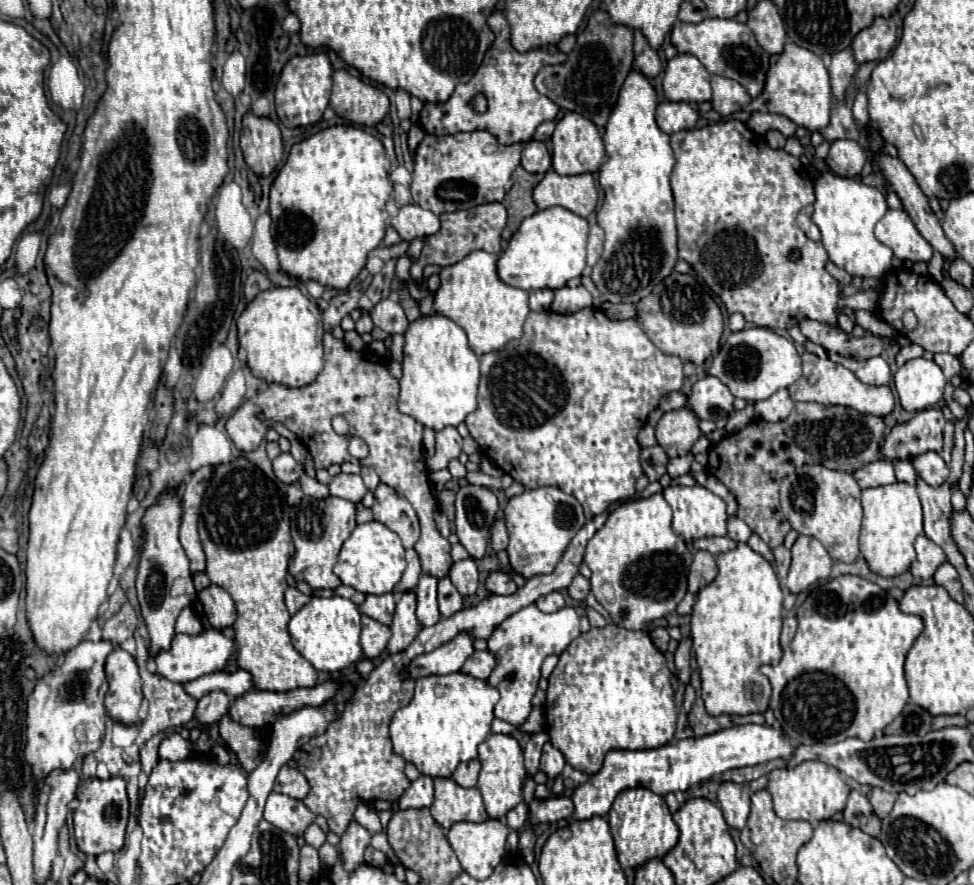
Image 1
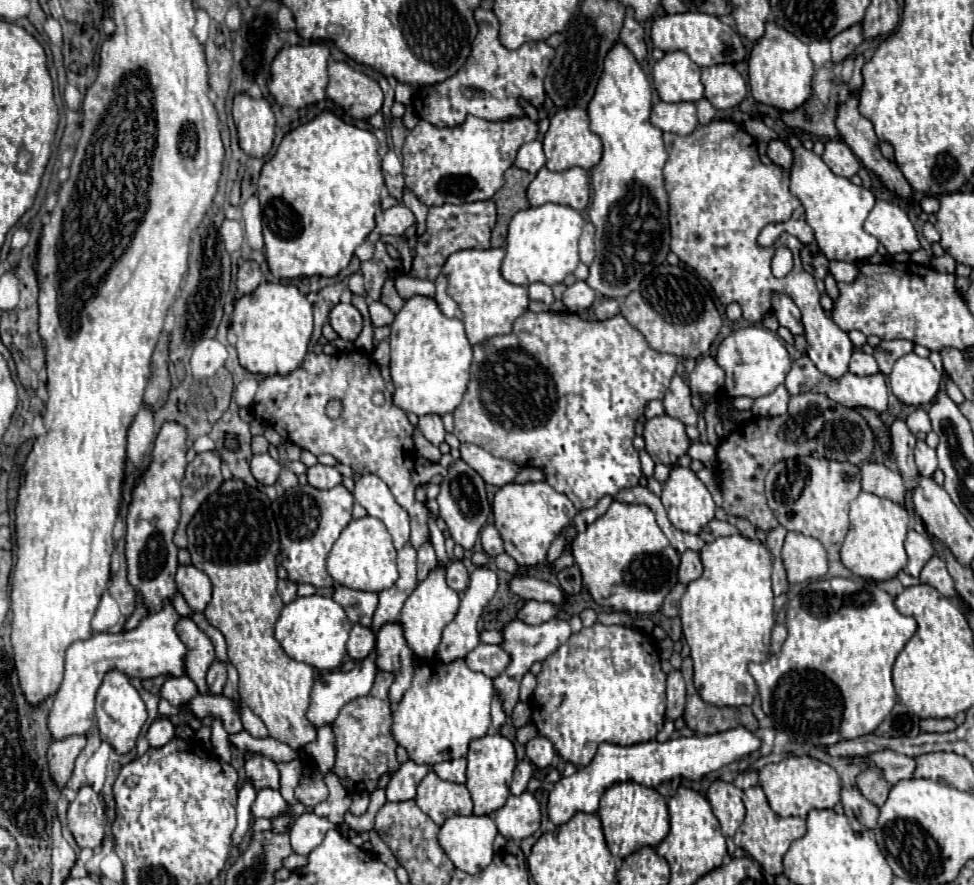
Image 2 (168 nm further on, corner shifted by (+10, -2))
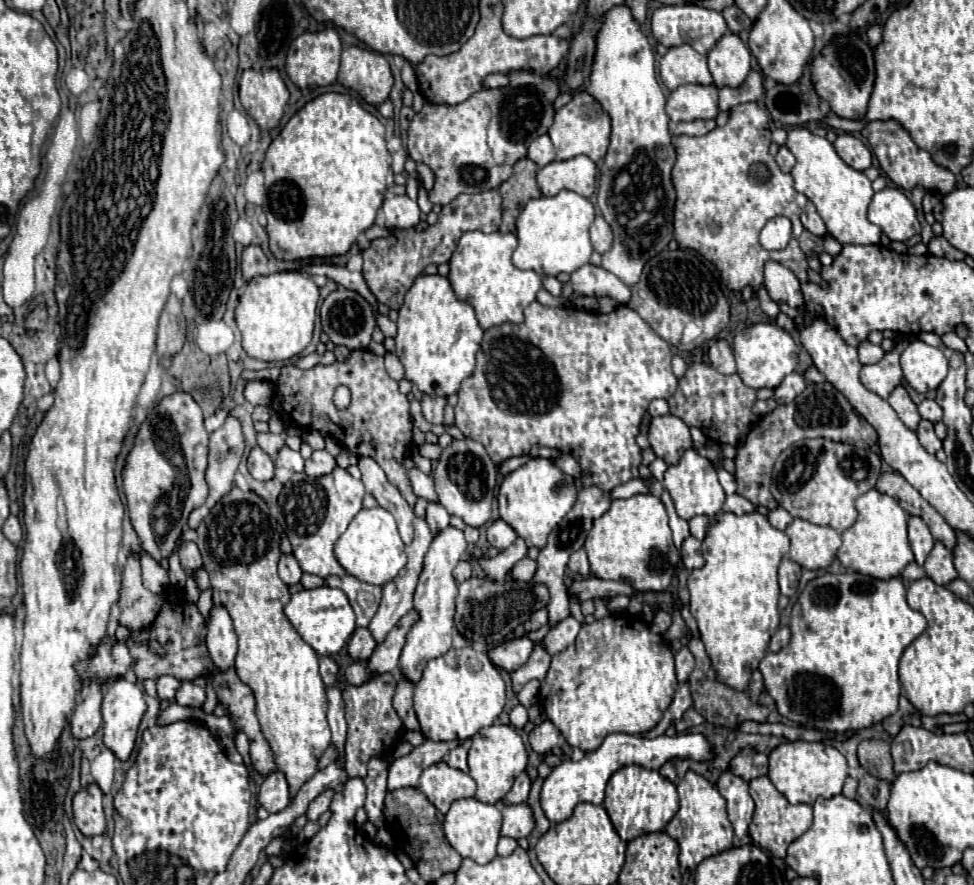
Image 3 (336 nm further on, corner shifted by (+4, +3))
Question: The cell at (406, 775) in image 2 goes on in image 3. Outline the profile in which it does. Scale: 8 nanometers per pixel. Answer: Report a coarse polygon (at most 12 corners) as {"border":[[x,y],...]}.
{"border":[[425,739],[389,765],[391,791],[417,787],[419,775],[464,743]]}

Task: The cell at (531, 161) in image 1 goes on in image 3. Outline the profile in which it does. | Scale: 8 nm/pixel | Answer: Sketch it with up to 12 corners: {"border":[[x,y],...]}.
{"border":[[549,135],[529,145],[527,157],[539,167],[555,161]]}

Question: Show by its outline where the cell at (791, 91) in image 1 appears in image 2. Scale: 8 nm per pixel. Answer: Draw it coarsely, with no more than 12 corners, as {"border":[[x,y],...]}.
{"border":[[775,22],[749,58],[751,96],[797,110],[813,94],[807,46]]}

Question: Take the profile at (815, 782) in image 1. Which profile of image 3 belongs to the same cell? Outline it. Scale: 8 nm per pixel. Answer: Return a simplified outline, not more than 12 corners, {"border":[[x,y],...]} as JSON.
{"border":[[821,741],[769,753],[769,779],[789,803],[835,797],[847,759]]}

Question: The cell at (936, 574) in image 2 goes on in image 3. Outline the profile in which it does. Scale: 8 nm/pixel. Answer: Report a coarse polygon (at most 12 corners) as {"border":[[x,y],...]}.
{"border":[[941,541],[927,555],[923,567],[937,585],[957,577],[953,553]]}

